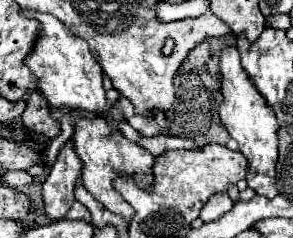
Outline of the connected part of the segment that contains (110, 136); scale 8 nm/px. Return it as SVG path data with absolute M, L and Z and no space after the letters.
M98 116L98 118L82 118L74 122L74 132L72 132L72 144L74 150L78 154L78 158L82 160L82 184L84 188L98 200L102 202L110 212L124 216L126 222L130 222L130 218L134 216L132 206L114 190L112 182L118 174L134 174L134 182L138 182L138 186L150 186L152 184L152 162L154 156L144 150L142 146L138 146L136 142L130 142L128 138L124 138L122 134L118 134L116 130L110 130L108 122Z

